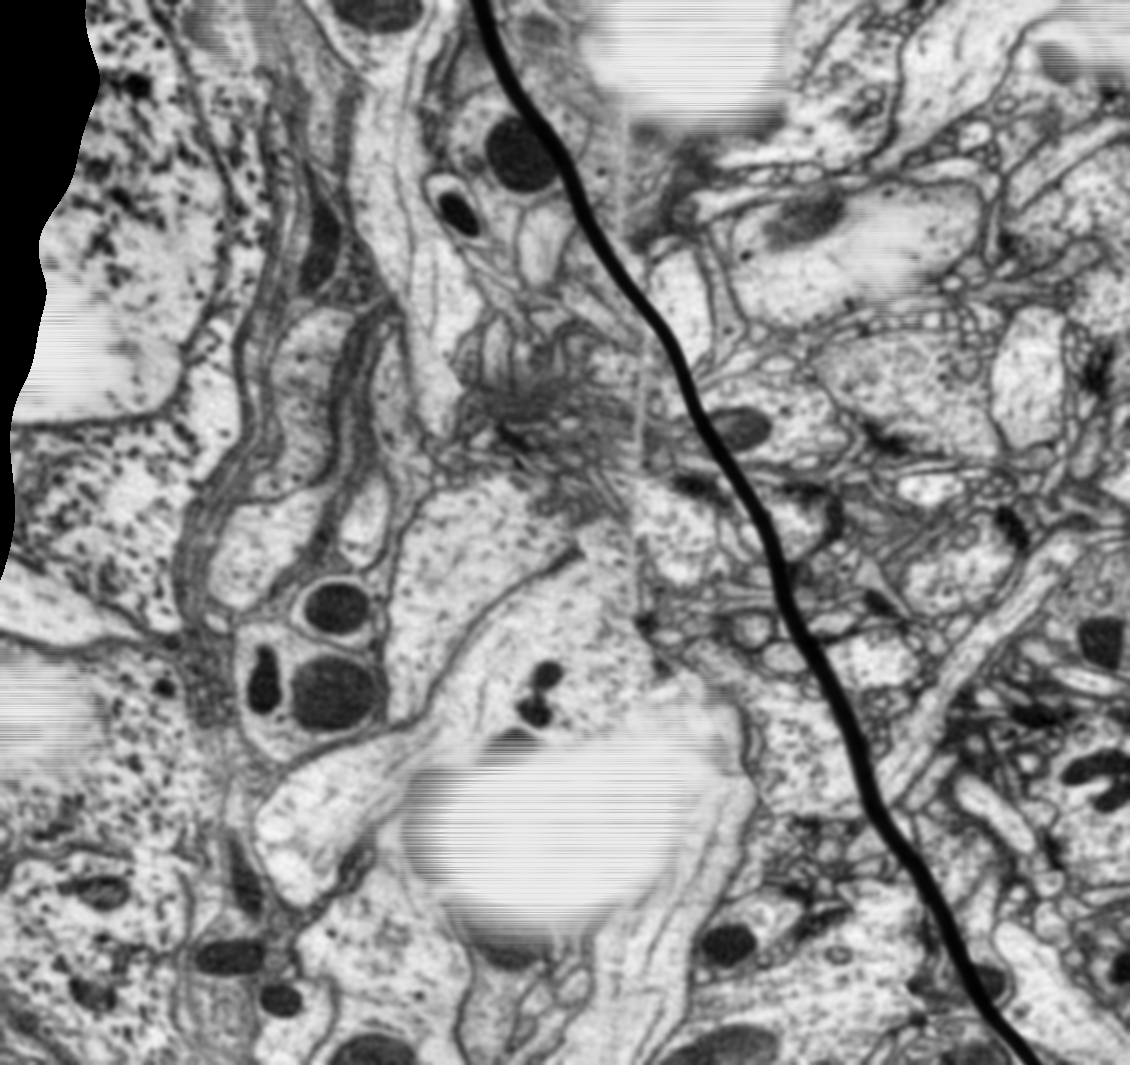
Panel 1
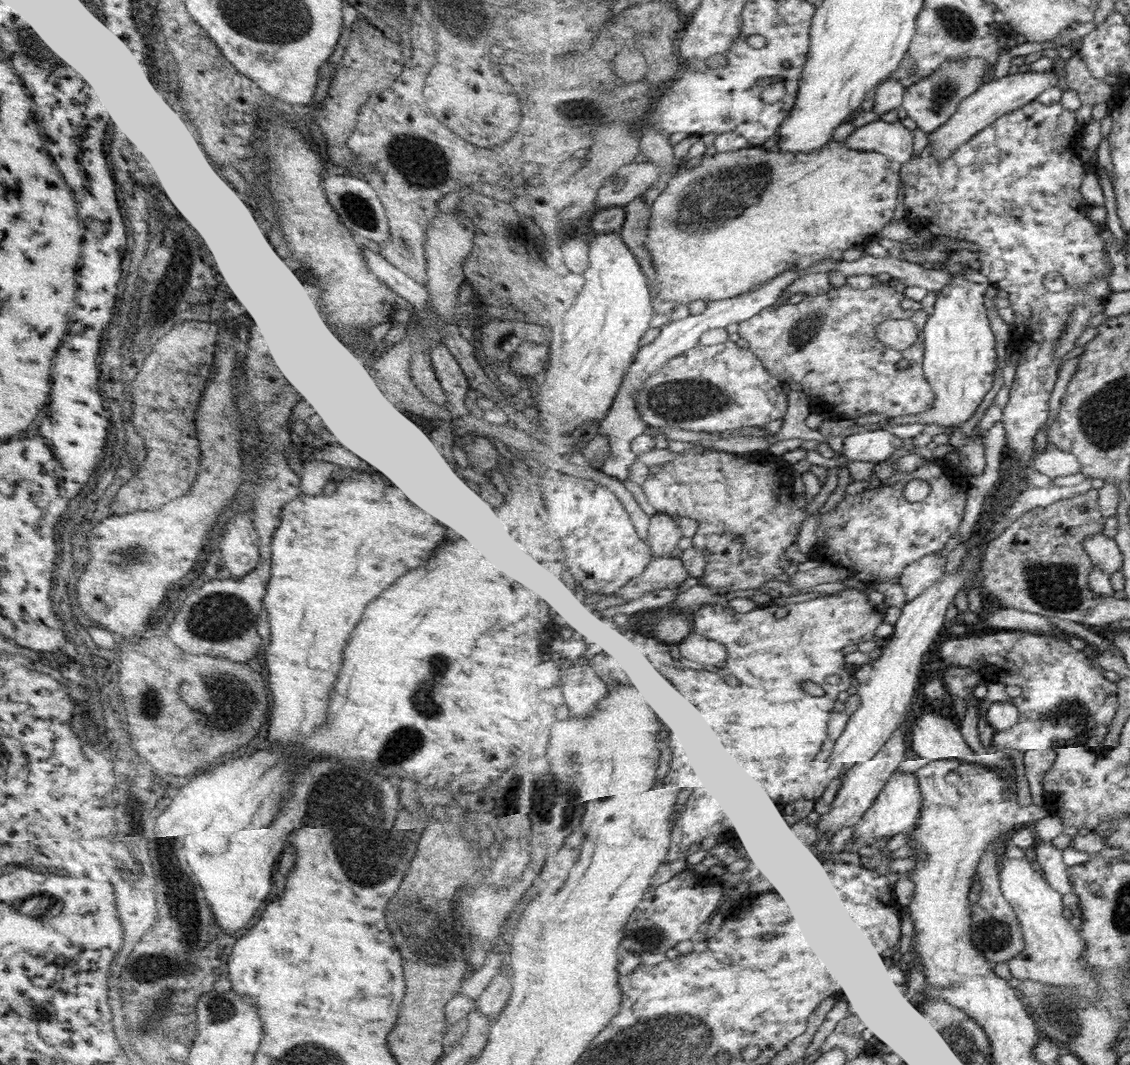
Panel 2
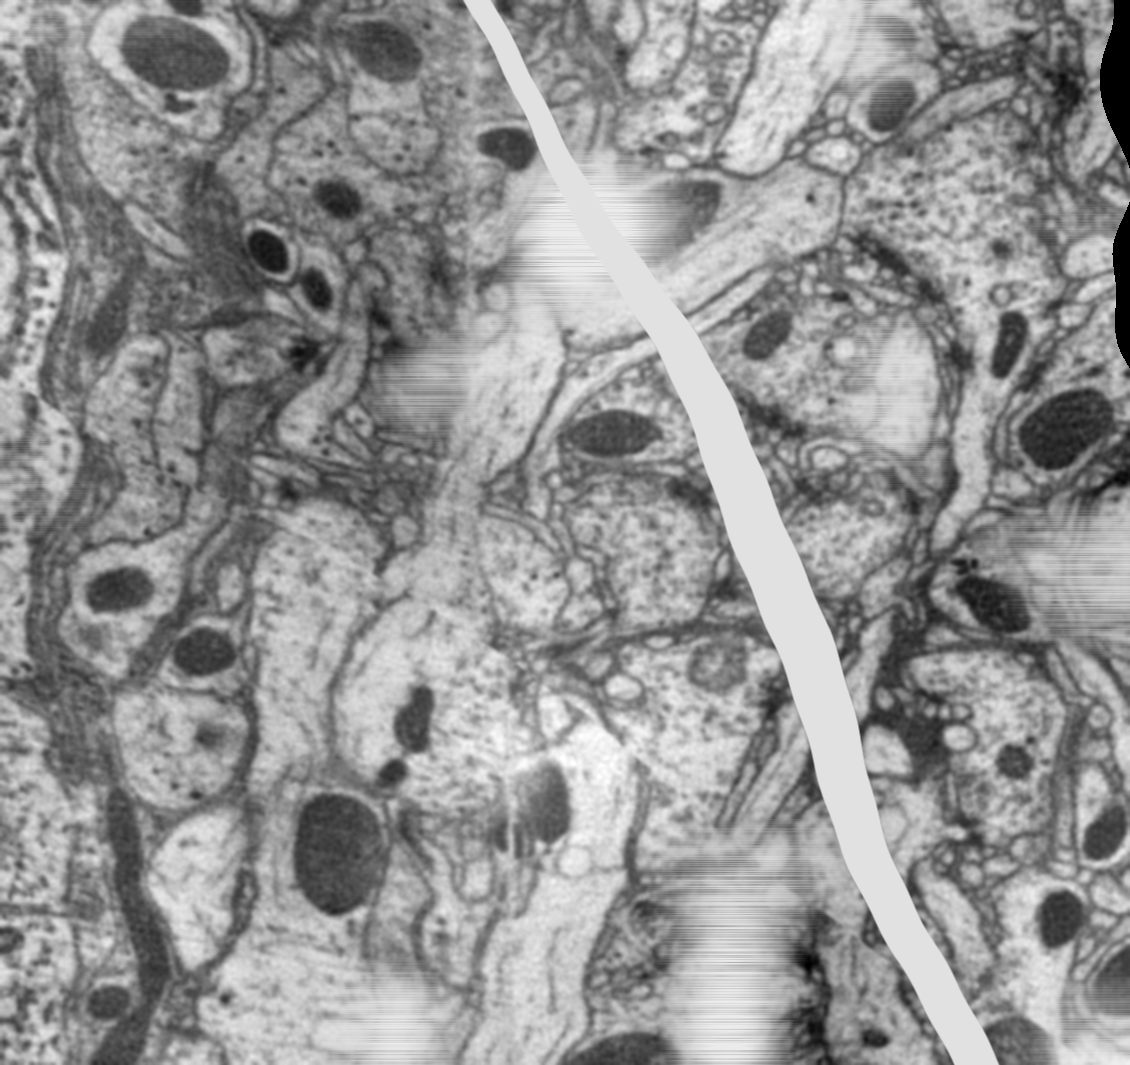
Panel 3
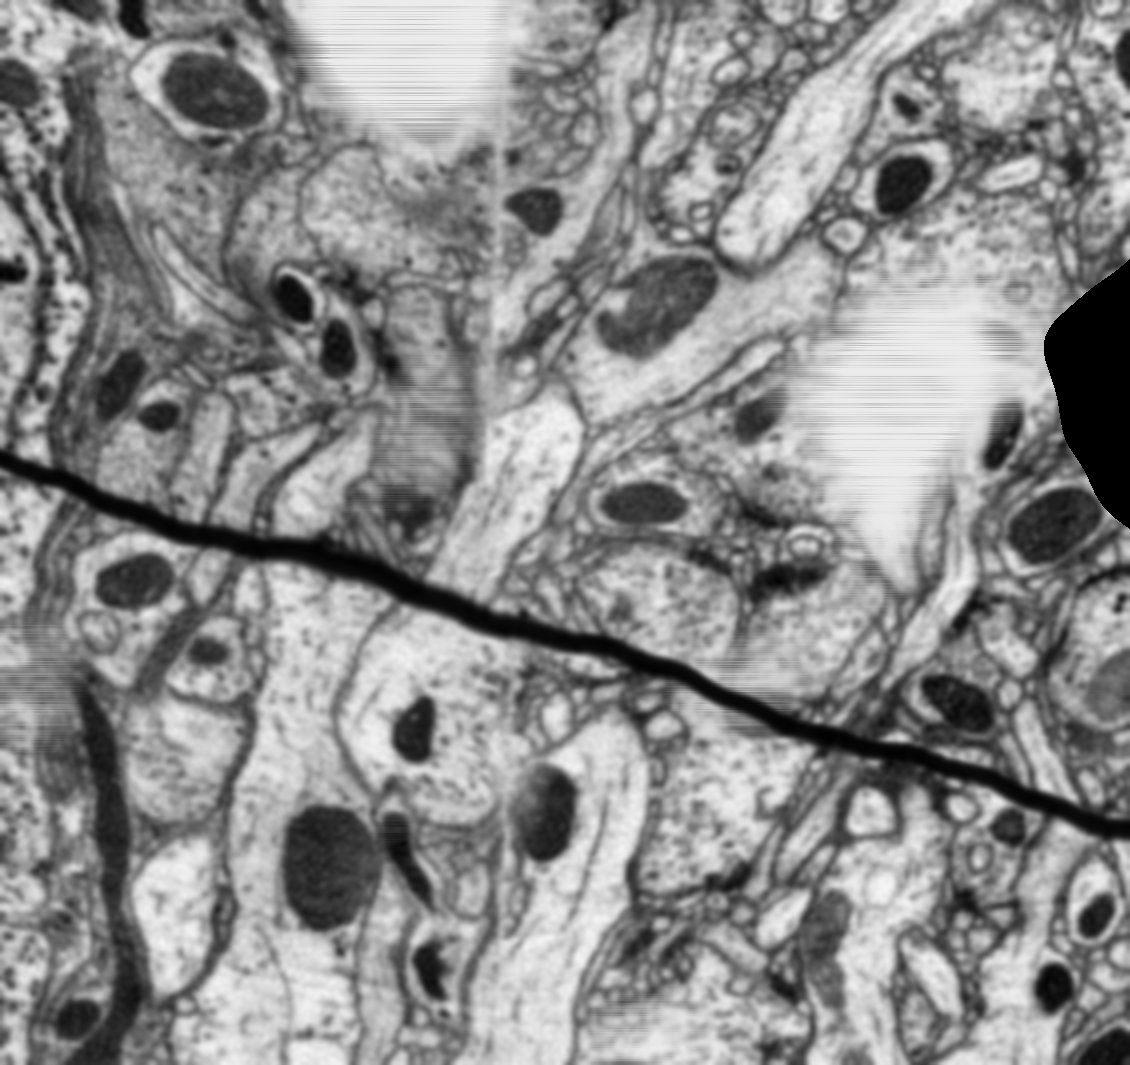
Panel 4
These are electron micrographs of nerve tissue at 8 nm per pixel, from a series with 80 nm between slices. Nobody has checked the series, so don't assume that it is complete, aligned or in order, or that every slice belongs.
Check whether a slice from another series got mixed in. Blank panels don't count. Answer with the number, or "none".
none

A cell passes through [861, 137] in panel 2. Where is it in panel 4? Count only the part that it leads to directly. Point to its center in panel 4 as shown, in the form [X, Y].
[848, 234]

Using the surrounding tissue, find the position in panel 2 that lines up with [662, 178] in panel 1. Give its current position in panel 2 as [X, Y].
[590, 154]

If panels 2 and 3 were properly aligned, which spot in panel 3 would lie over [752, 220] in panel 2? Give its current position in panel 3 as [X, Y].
[701, 239]

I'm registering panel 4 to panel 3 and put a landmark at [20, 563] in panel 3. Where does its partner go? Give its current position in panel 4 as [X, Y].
[32, 552]

